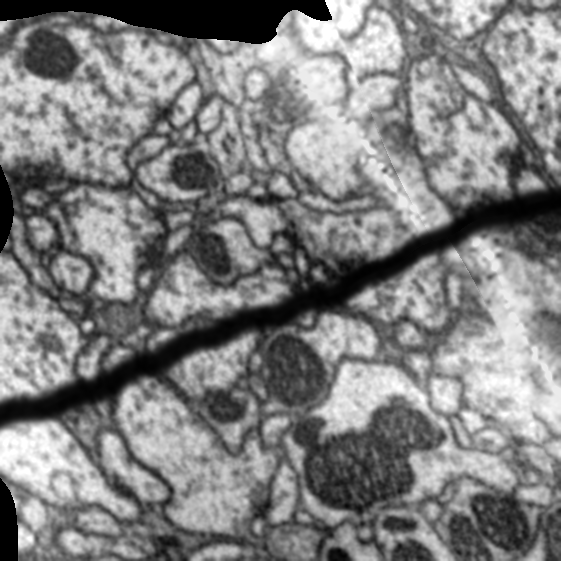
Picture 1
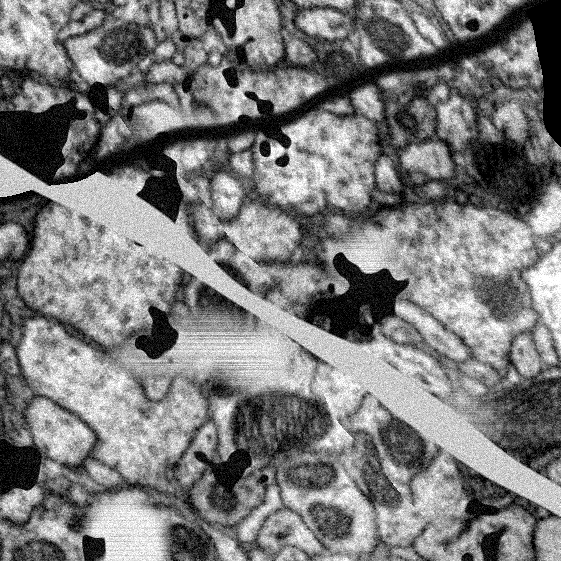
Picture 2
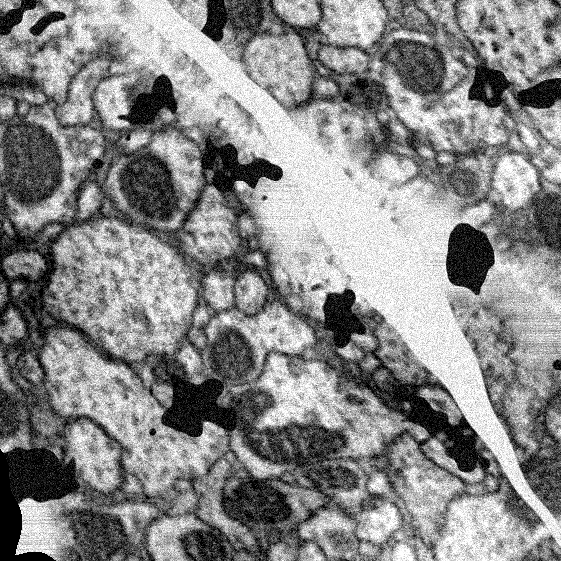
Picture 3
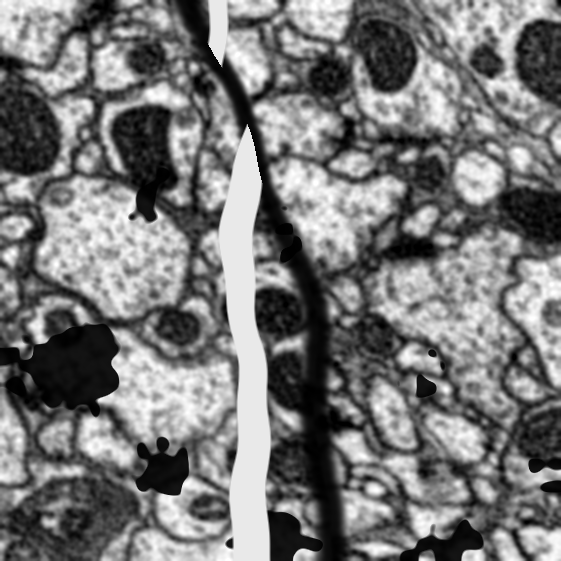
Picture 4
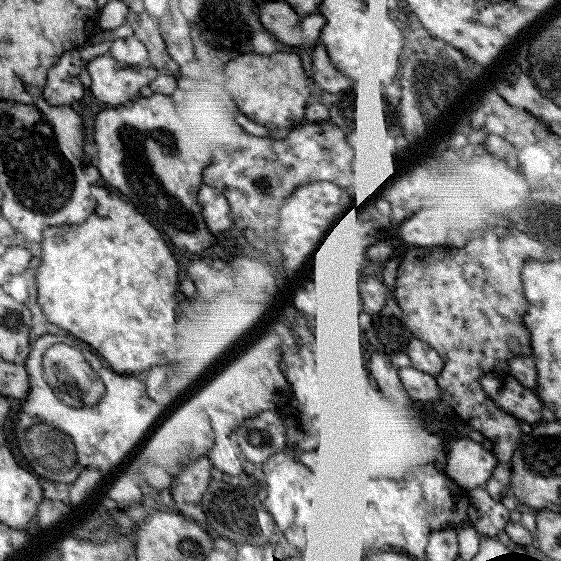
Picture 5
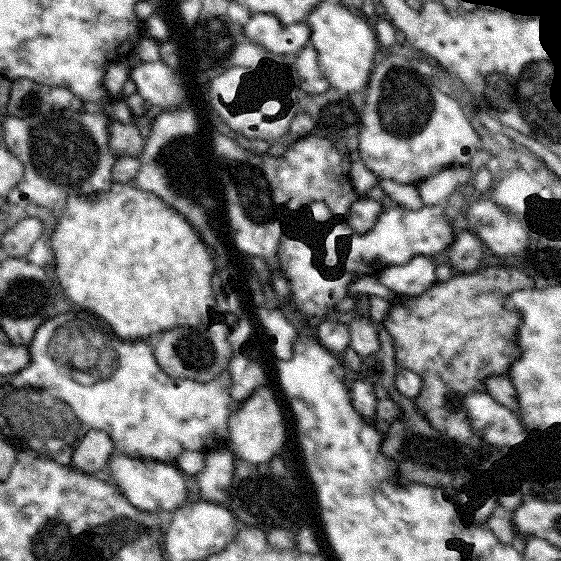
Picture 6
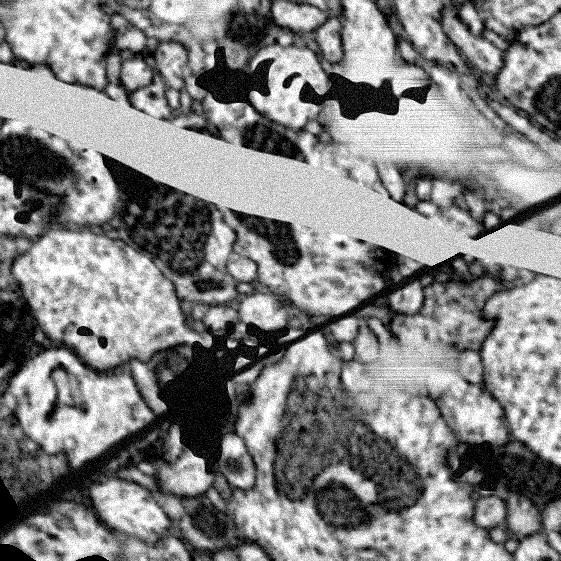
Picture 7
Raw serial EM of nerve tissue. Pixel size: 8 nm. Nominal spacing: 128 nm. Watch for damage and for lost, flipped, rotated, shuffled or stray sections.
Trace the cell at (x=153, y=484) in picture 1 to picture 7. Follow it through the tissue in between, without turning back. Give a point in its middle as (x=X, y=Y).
(x=127, y=507)

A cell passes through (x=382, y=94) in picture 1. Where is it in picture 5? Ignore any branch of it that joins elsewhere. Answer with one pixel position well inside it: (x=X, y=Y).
(x=327, y=76)

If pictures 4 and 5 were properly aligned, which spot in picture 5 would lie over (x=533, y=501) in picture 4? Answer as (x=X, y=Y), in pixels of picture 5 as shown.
(x=515, y=517)

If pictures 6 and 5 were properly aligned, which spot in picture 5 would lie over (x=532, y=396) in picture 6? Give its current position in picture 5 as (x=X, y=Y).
(x=539, y=367)

